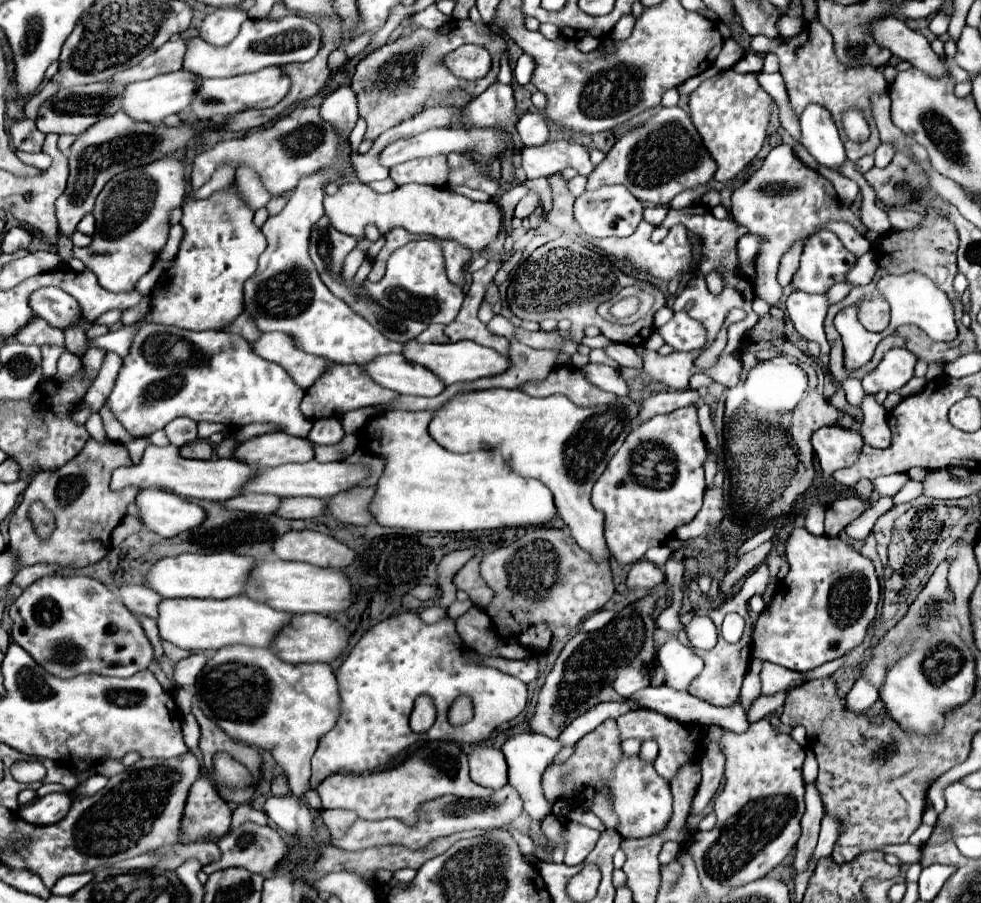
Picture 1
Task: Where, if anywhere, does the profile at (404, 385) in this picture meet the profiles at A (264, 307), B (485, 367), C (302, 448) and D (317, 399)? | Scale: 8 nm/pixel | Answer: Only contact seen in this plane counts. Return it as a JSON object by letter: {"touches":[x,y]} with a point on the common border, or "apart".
{"A":{"touches":[382,355]},"B":{"touches":[425,367]},"C":"apart","D":{"touches":[379,383]}}

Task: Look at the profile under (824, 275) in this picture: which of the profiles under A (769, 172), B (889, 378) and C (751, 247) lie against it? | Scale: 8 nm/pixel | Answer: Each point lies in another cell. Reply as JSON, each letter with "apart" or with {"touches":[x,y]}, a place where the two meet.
{"A":{"touches":[813,234]},"B":"apart","C":"apart"}

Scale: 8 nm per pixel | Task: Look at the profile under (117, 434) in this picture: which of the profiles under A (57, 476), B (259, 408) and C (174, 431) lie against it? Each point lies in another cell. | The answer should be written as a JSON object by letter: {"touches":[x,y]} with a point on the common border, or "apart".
{"A":{"touches":[118,442]},"B":{"touches":[119,421]},"C":"apart"}

